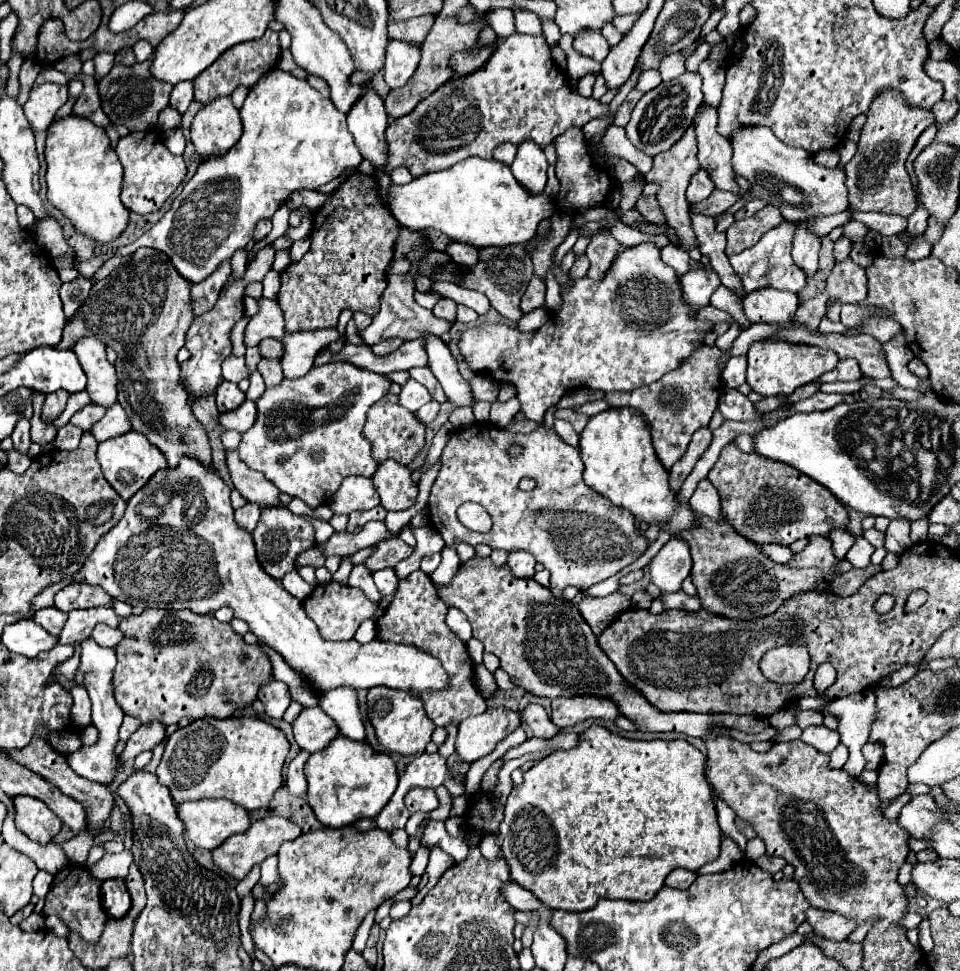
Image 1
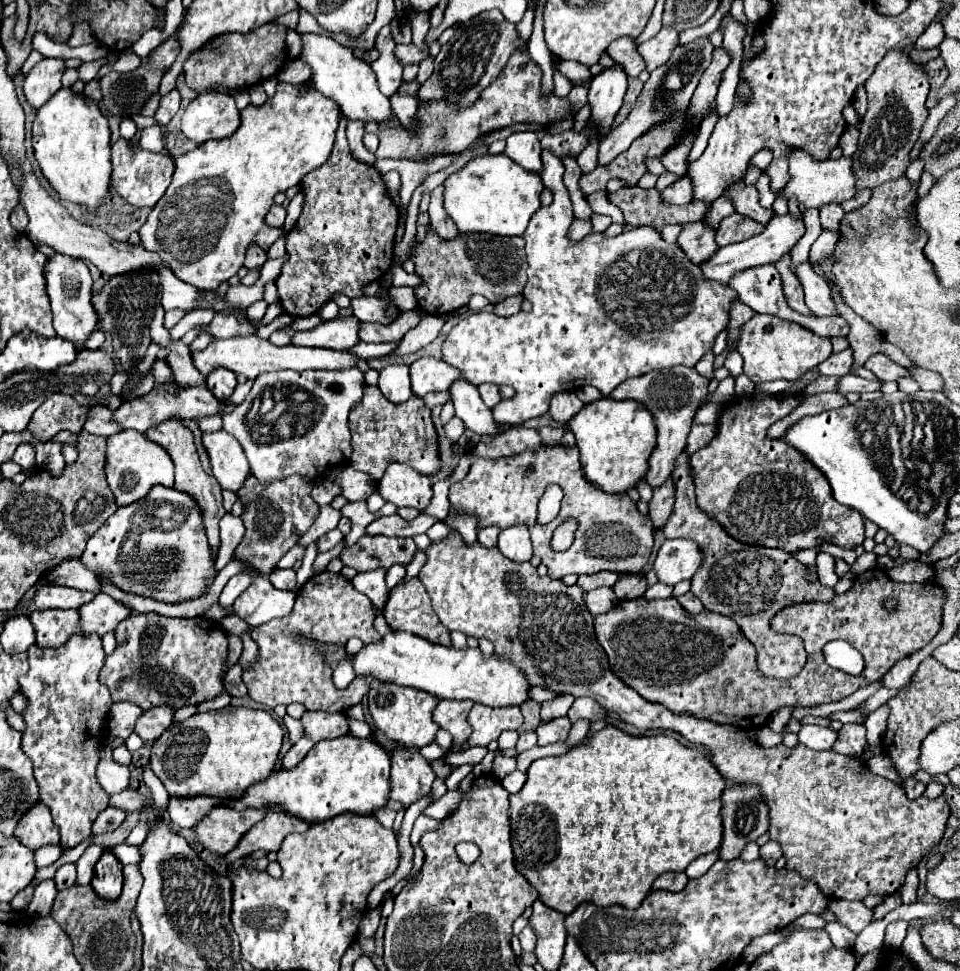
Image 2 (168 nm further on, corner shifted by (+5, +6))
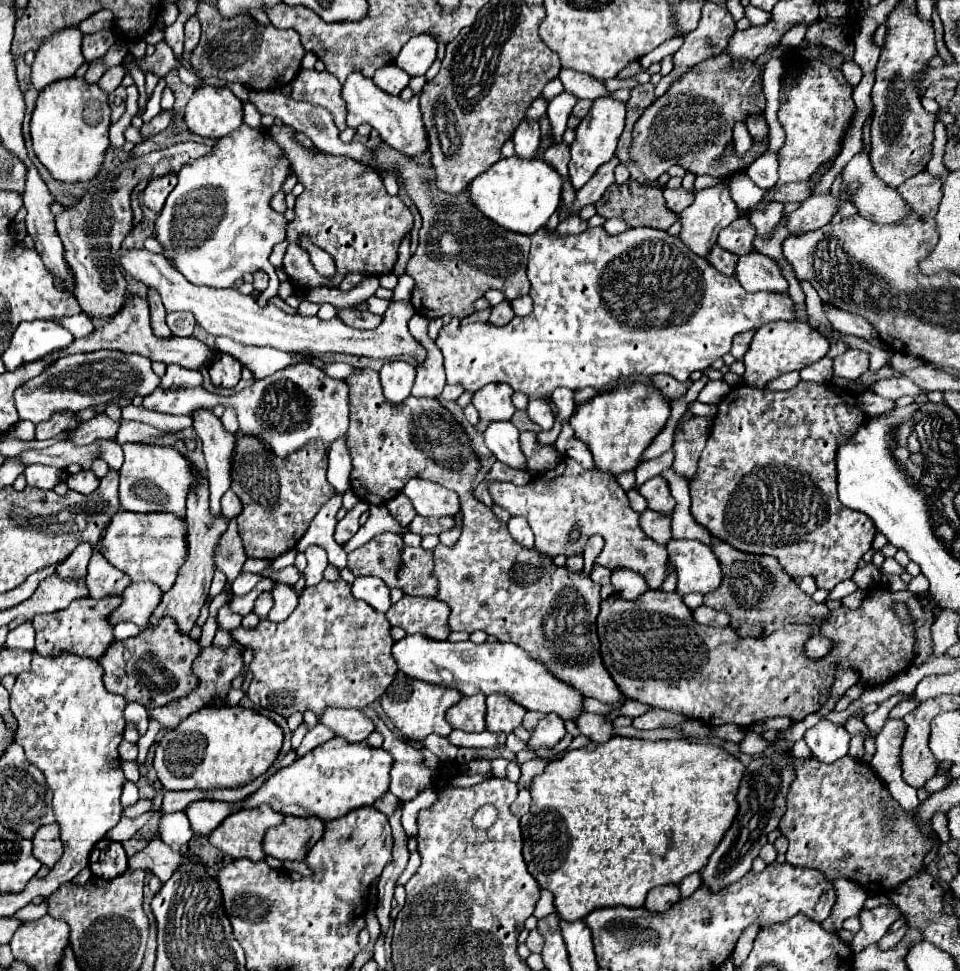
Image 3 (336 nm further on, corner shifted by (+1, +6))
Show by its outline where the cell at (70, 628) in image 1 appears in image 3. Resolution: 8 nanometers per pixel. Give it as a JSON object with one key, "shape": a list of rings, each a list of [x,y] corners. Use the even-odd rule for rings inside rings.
{"shape":[[[132,582],[124,594],[122,594],[122,602],[120,606],[108,616],[108,622],[120,624],[120,622],[134,622],[140,628],[144,628],[154,612],[154,608],[158,606],[162,598],[162,590],[158,590],[156,584],[152,582]]]}

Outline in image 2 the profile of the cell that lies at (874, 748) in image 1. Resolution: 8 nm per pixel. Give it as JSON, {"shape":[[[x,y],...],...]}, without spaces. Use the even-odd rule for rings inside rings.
{"shape":[[[882,704],[880,708],[876,708],[864,722],[866,726],[866,738],[868,738],[868,746],[880,746],[882,736],[886,732],[886,720],[888,720],[888,706]]]}

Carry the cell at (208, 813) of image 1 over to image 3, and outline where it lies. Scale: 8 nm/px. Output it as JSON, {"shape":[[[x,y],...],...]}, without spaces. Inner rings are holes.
{"shape":[[[268,804],[252,810],[242,810],[230,814],[214,832],[210,832],[208,840],[212,846],[232,858],[248,858],[258,862],[266,856],[262,850],[264,832],[270,826],[278,826],[282,818],[284,816],[274,812]]]}

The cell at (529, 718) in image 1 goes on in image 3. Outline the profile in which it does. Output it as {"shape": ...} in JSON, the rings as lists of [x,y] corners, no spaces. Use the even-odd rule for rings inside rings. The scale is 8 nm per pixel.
{"shape":[[[582,712],[576,720],[576,728],[580,730],[580,734],[588,736],[592,742],[598,744],[604,744],[612,736],[612,724],[606,722],[600,714],[592,714],[592,712]]]}

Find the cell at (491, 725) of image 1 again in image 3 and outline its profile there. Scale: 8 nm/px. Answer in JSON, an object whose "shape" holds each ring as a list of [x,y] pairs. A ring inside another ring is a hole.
{"shape":[[[492,694],[486,698],[486,730],[494,734],[512,734],[524,720],[526,710],[506,696]]]}

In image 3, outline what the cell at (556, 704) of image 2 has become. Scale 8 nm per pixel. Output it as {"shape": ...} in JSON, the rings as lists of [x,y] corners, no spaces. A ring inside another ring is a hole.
{"shape":[[[550,712],[550,714],[546,714],[538,722],[538,726],[536,726],[536,730],[534,730],[528,746],[532,746],[532,748],[538,748],[538,746],[554,746],[556,742],[562,740],[564,734],[566,734],[564,720],[558,718],[558,714],[552,714]]]}

